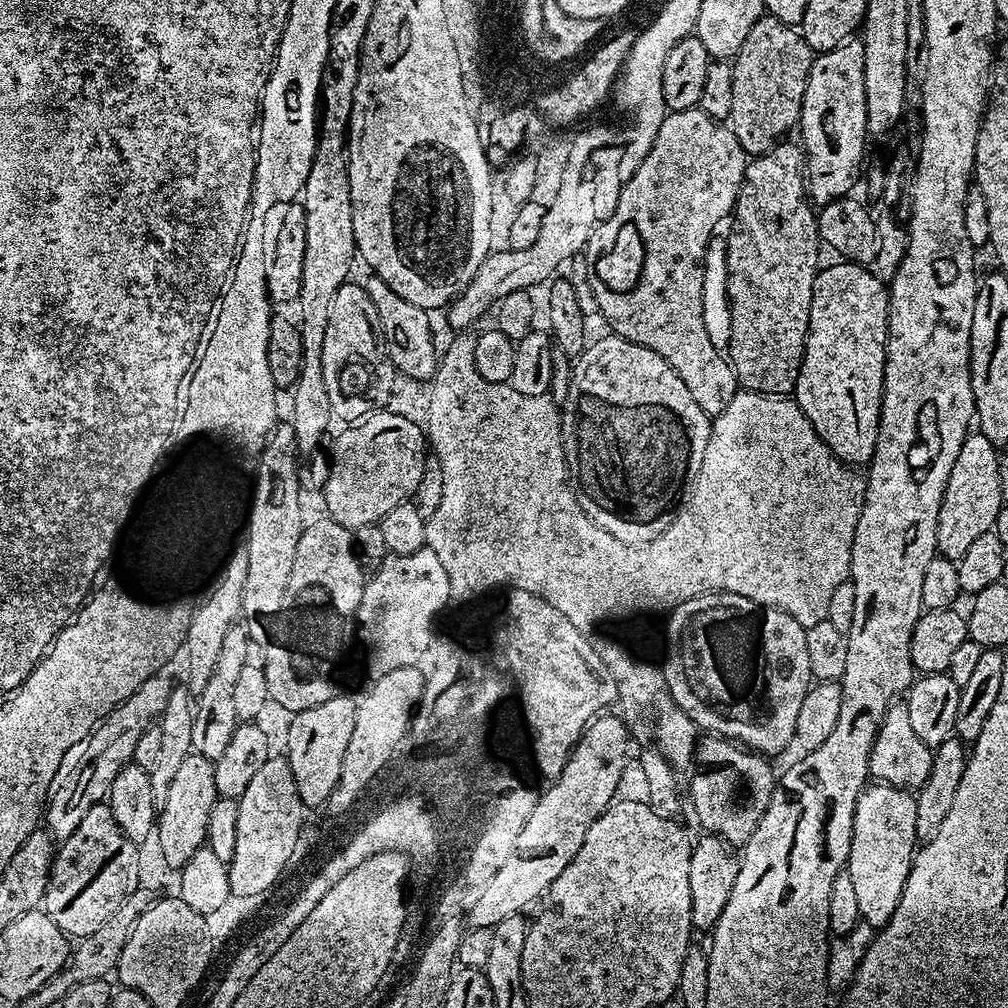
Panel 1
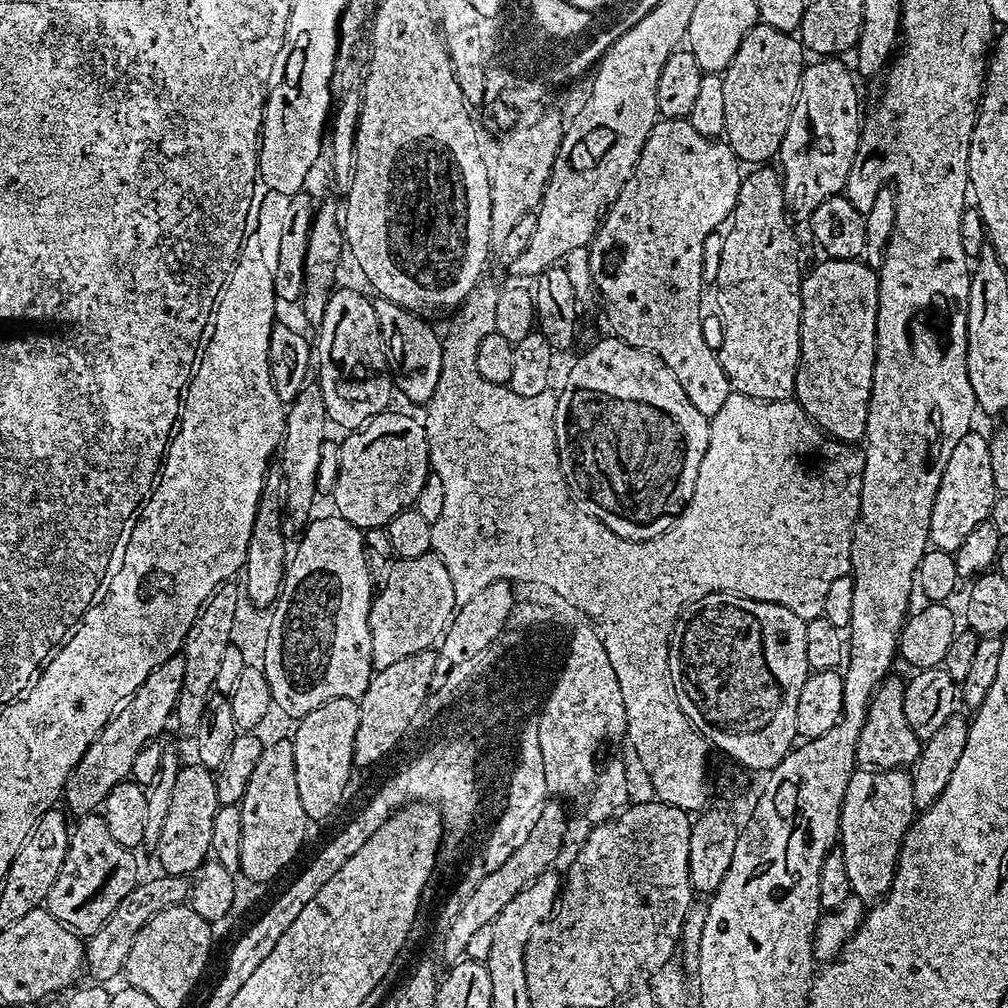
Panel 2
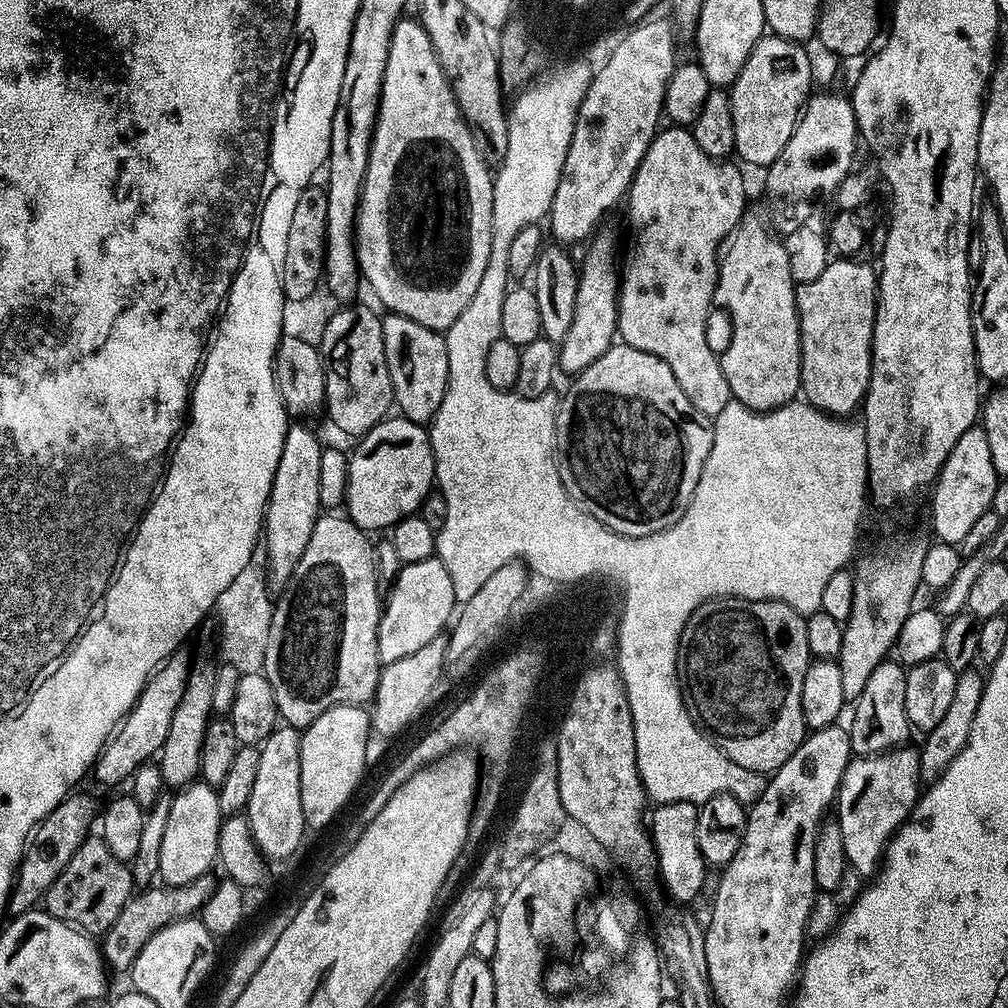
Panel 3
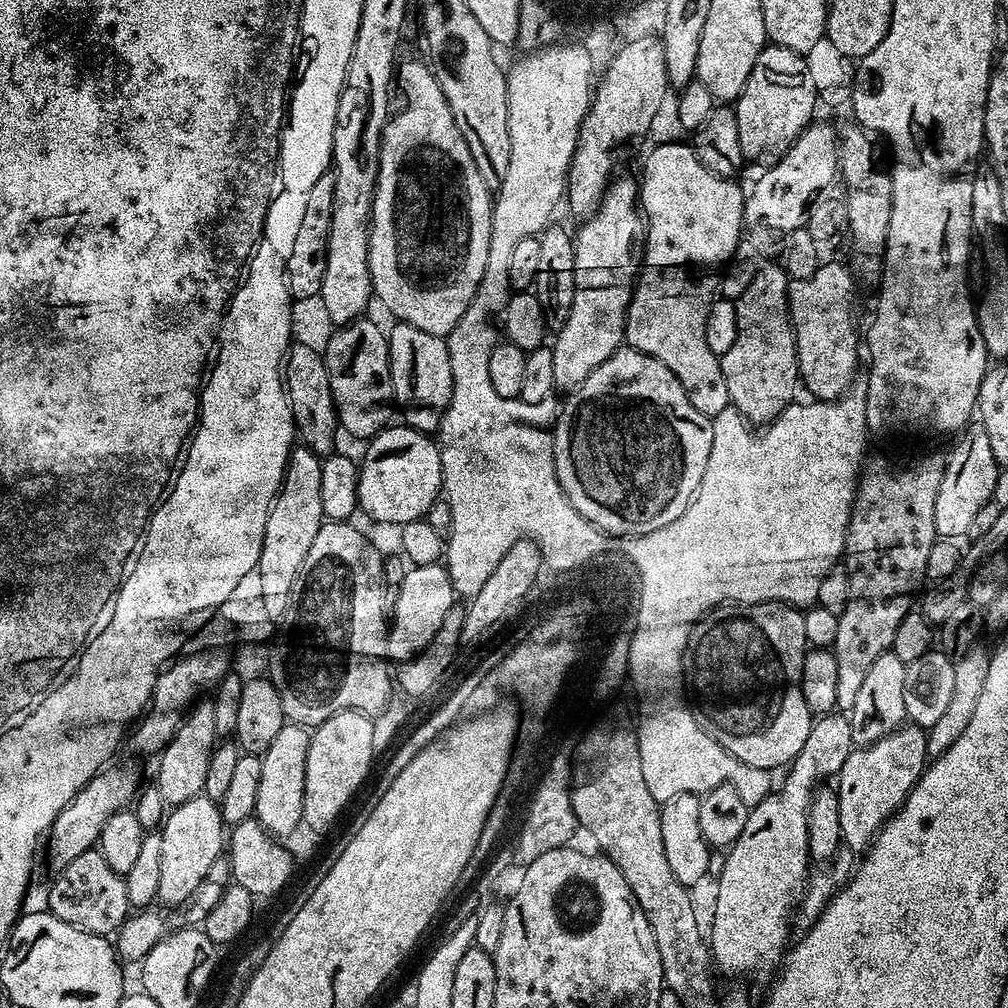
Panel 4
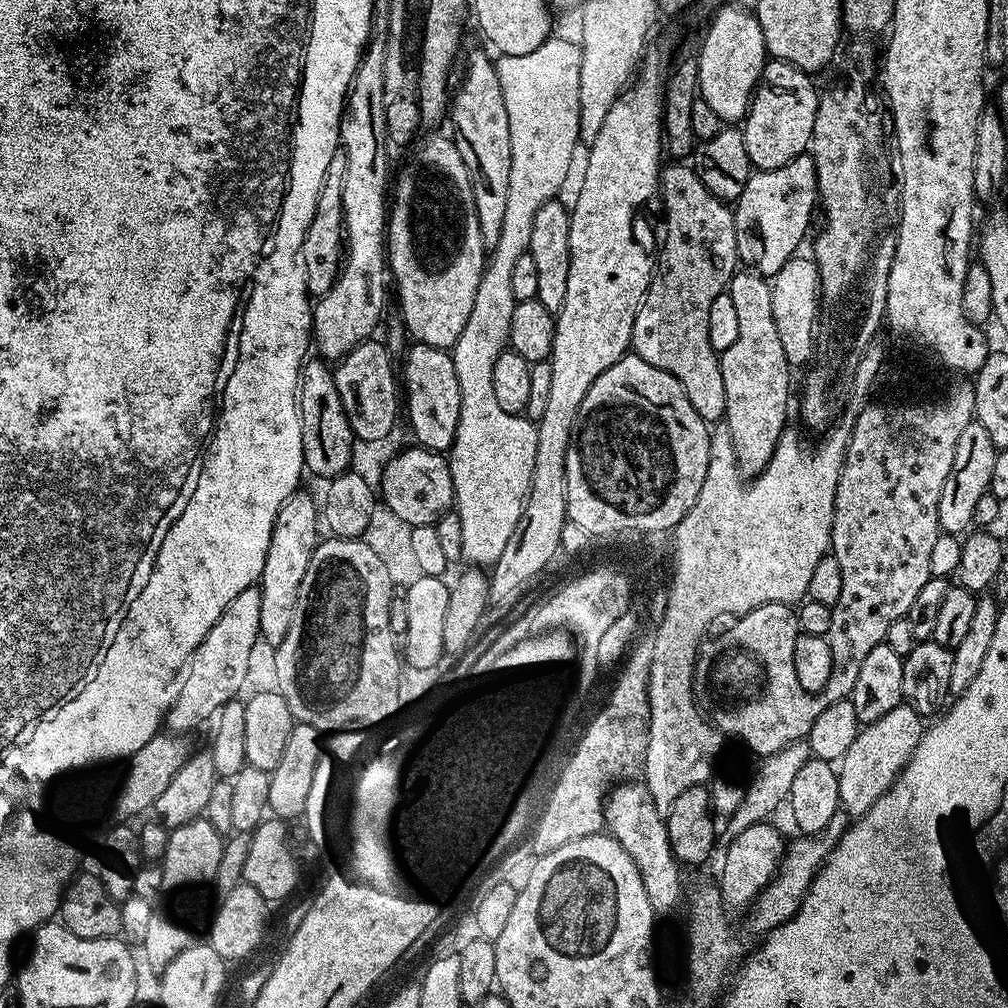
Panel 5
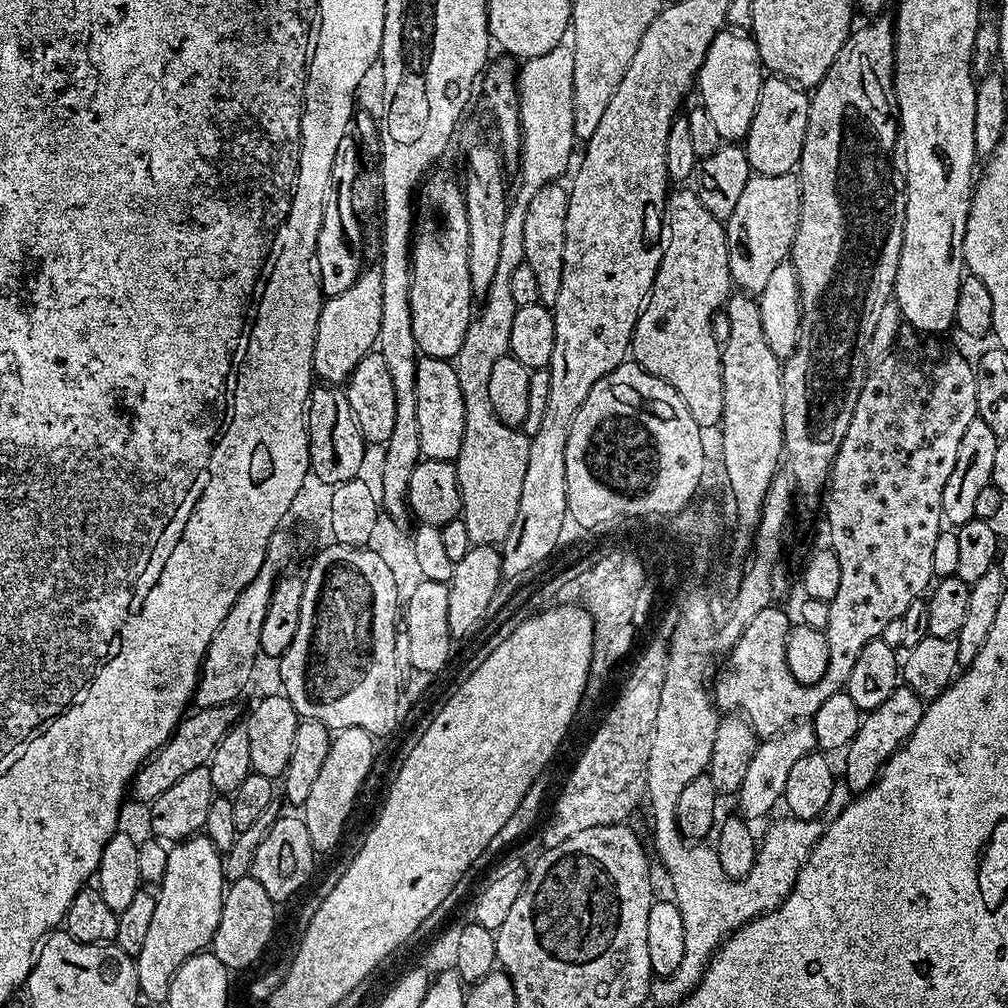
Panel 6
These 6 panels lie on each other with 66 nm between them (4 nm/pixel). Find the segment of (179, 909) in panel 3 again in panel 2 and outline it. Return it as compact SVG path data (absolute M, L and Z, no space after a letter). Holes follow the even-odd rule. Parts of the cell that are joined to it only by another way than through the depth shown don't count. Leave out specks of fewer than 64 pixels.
M159 875L153 880L141 879L134 886L134 890L130 890L130 894L126 894L126 898L122 898L122 902L118 902L118 910L114 910L114 914L110 914L106 923L93 936L87 937L84 958L87 975L89 972L96 979L93 981L108 982L104 980L112 980L116 975L119 977L126 966L126 958L134 946L134 940L138 938L142 928L155 915L168 907L183 905L189 899L190 884L185 877Z

